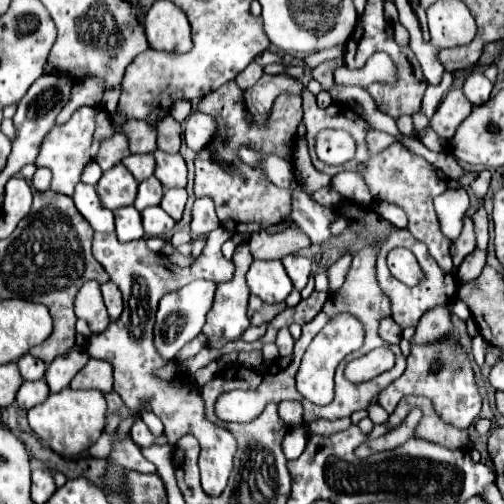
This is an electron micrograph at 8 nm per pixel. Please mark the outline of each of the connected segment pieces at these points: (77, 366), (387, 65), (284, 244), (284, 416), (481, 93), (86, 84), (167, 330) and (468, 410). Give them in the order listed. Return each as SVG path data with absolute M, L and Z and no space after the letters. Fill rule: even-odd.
M69 352L57 360L53 360L47 368L45 374L45 382L49 384L51 392L59 392L63 388L69 386L69 382L75 378L75 374L89 362L89 354L87 352Z
M377 52L368 59L367 64L359 70L351 70L347 66L341 66L335 70L335 82L345 86L361 86L367 88L369 84L377 82L393 82L395 70L390 56Z
M287 230L281 234L269 236L267 232L251 234L251 252L253 258L259 260L273 260L273 258L285 258L287 254L299 252L301 248L309 246L309 238L299 230Z
M279 402L279 416L287 426L301 426L303 406L299 402Z
M473 72L473 74L465 80L463 92L465 92L467 100L469 100L473 106L481 106L481 104L485 104L485 102L489 100L491 88L493 88L493 84L491 84L481 72Z
M81 80L81 82L75 82L73 88L71 88L71 98L69 102L65 104L65 108L59 112L57 116L57 124L61 122L67 122L71 118L71 114L83 106L83 104L89 104L89 106L99 106L101 104L101 98L103 98L103 92L105 92L105 84L103 80Z
M195 280L187 286L183 286L181 290L169 292L161 298L159 310L157 310L157 322L155 322L155 346L165 360L175 358L175 354L181 350L181 346L191 342L201 332L201 328L205 324L205 316L213 306L215 288L217 288L217 282L213 282L213 280Z
M457 336L429 346L411 342L411 356L407 358L405 372L397 380L393 380L385 390L381 390L381 394L377 396L377 404L391 414L403 396L429 398L439 418L455 428L469 428L475 422L481 410L481 394L473 380L473 370L467 360L467 354L457 342Z

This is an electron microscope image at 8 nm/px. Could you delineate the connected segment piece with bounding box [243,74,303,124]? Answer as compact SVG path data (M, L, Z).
M263 74L253 88L243 92L243 102L245 102L247 114L251 116L251 120L255 124L265 124L271 114L271 106L275 98L283 92L301 96L303 84L291 78L289 74L275 74L275 76Z

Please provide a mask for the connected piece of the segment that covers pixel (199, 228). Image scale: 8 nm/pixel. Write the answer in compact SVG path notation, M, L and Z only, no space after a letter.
M197 198L193 204L193 222L191 222L191 232L197 236L209 234L221 226L215 206L211 198Z

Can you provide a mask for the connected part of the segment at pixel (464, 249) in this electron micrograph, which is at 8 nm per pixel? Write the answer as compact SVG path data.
M463 216L463 218L465 218L463 220L463 230L461 230L459 238L451 242L451 256L453 256L455 266L459 266L463 262L463 258L477 248L475 232L473 232L473 220L469 216Z

